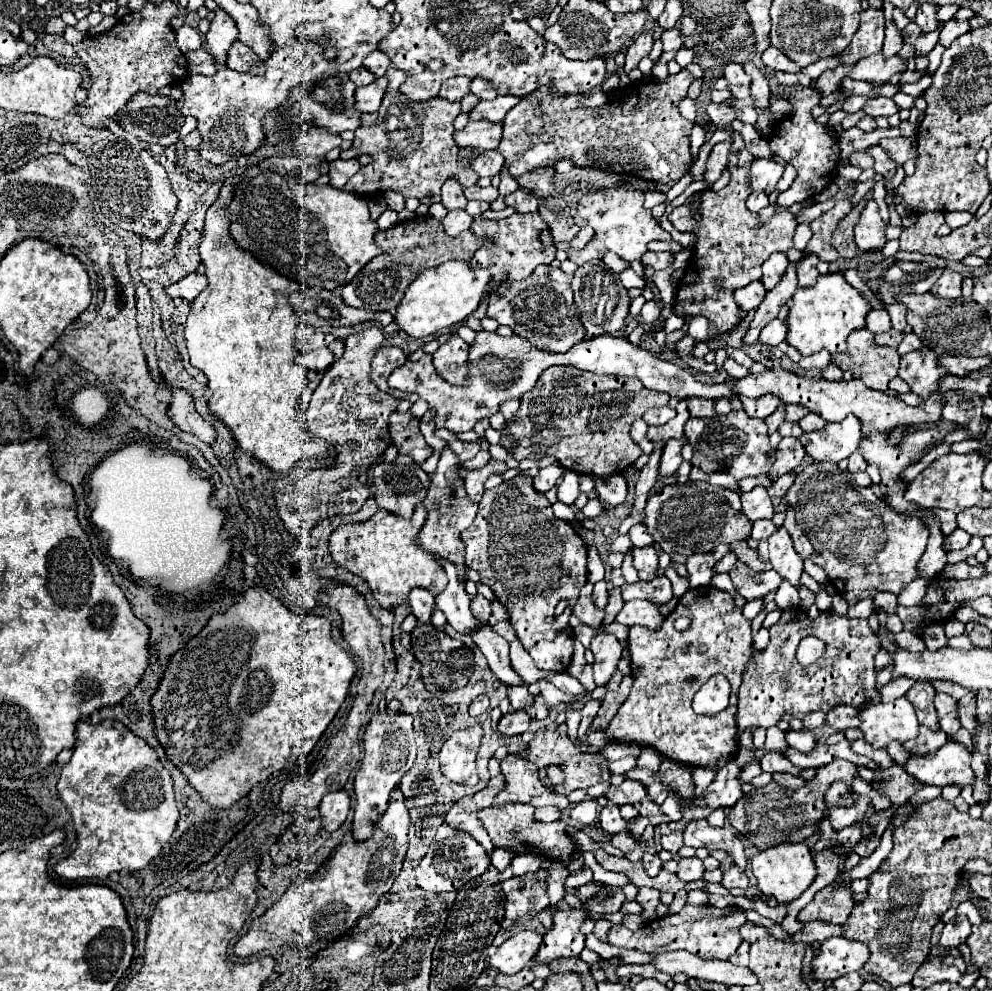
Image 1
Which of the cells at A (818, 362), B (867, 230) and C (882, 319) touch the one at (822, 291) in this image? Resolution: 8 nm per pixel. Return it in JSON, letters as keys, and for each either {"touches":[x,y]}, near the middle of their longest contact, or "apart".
{"A":{"touches":[817,351]},"B":"apart","C":{"touches":[866,317]}}

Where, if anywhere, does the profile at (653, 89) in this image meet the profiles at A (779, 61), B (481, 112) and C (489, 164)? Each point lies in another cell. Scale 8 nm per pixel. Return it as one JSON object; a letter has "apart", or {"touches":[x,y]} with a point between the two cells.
{"A":"apart","B":{"touches":[510,110]},"C":{"touches":[502,155]}}

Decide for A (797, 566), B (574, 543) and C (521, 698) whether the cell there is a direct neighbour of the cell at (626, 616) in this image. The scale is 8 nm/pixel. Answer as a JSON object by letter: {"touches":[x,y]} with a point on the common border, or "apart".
{"A":"apart","B":"apart","C":"apart"}

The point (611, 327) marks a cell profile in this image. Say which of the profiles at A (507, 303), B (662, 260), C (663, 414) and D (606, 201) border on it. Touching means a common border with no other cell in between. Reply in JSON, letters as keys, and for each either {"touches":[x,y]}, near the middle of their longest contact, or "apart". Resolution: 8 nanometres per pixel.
{"A":{"touches":[576,308]},"B":"apart","C":"apart","D":{"touches":[589,260]}}

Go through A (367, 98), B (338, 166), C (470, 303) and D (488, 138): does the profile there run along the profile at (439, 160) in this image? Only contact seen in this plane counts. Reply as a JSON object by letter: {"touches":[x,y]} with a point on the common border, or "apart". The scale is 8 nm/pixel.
{"A":{"touches":[384,92]},"B":{"touches":[351,177]},"C":"apart","D":{"touches":[453,139]}}

